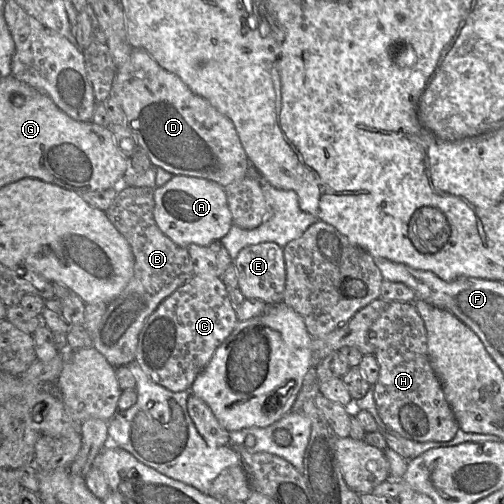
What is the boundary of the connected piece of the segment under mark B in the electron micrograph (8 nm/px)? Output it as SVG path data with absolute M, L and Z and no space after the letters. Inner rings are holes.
M120 185L115 199L105 211L111 223L129 242L134 255L132 278L123 291L113 301L108 303L107 310L94 333L93 347L115 368L126 366L136 359L139 334L147 318L157 309L162 301L195 275L188 248L177 245L160 230L155 221L154 207L154 189Z

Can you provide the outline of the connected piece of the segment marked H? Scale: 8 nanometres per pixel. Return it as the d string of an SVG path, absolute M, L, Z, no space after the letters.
M375 299L331 333L313 338L311 366L316 367L331 352L345 346L375 356L379 376L374 400L388 432L415 442L446 442L455 437L460 427L430 364L427 332L415 303Z

